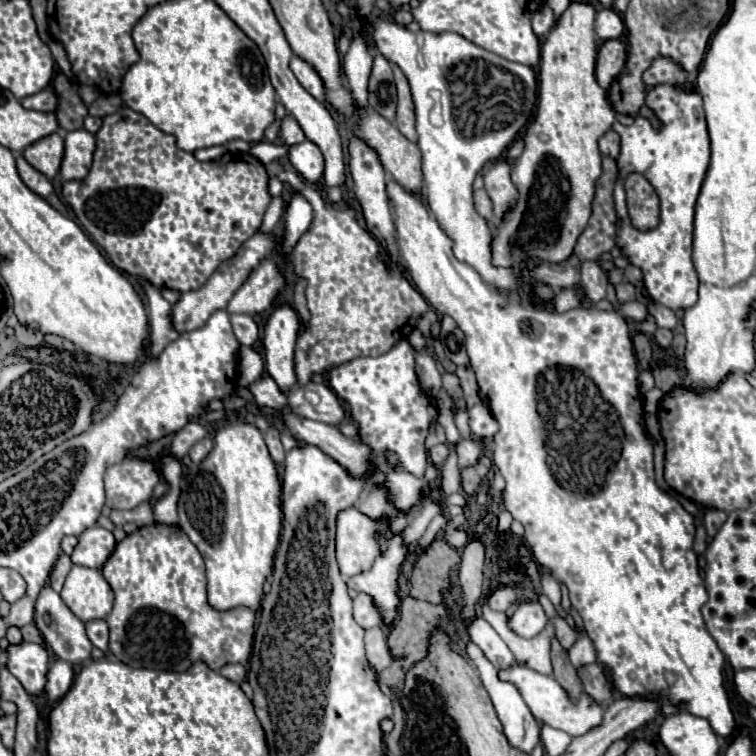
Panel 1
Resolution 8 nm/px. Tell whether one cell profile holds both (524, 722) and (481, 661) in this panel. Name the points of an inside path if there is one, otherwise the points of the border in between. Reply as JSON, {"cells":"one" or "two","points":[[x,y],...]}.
{"cells":"one","points":[[502,694]]}

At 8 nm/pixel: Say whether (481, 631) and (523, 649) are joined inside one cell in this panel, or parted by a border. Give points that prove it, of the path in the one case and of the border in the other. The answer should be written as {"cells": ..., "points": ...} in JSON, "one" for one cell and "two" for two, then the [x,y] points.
{"cells":"two","points":[[479,615],[484,617],[490,623],[490,626],[496,630],[498,636],[510,648],[511,653],[514,654],[519,663]]}

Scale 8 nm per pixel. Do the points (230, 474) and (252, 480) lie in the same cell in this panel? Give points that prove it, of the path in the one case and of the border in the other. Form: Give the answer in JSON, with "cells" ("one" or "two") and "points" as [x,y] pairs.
{"cells":"one","points":[[241,476]]}

